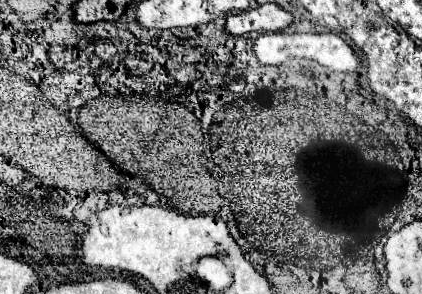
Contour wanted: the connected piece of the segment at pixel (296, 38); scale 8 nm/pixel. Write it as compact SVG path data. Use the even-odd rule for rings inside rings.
M274 32L274 34L262 34L256 40L256 44L252 46L252 50L258 56L258 60L262 64L268 64L268 66L278 66L288 58L314 58L334 72L356 72L360 68L360 58L354 52L354 48L348 46L348 42L334 32L322 32L322 34Z

